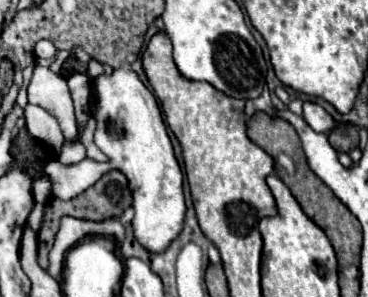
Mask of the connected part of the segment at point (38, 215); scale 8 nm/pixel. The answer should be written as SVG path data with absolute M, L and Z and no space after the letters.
M35 203L28 217L28 227L30 227L30 229L34 229L34 233L38 233L40 225L42 225L43 216L44 205L40 203Z

